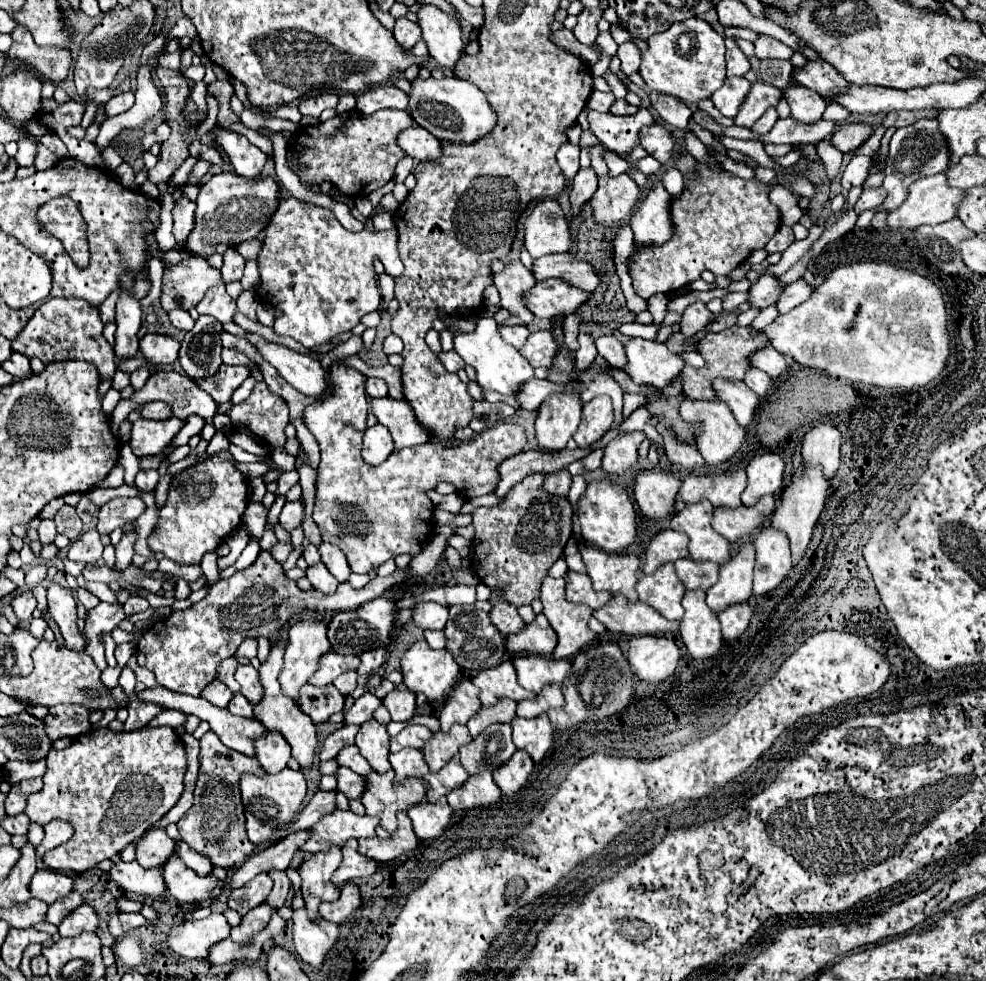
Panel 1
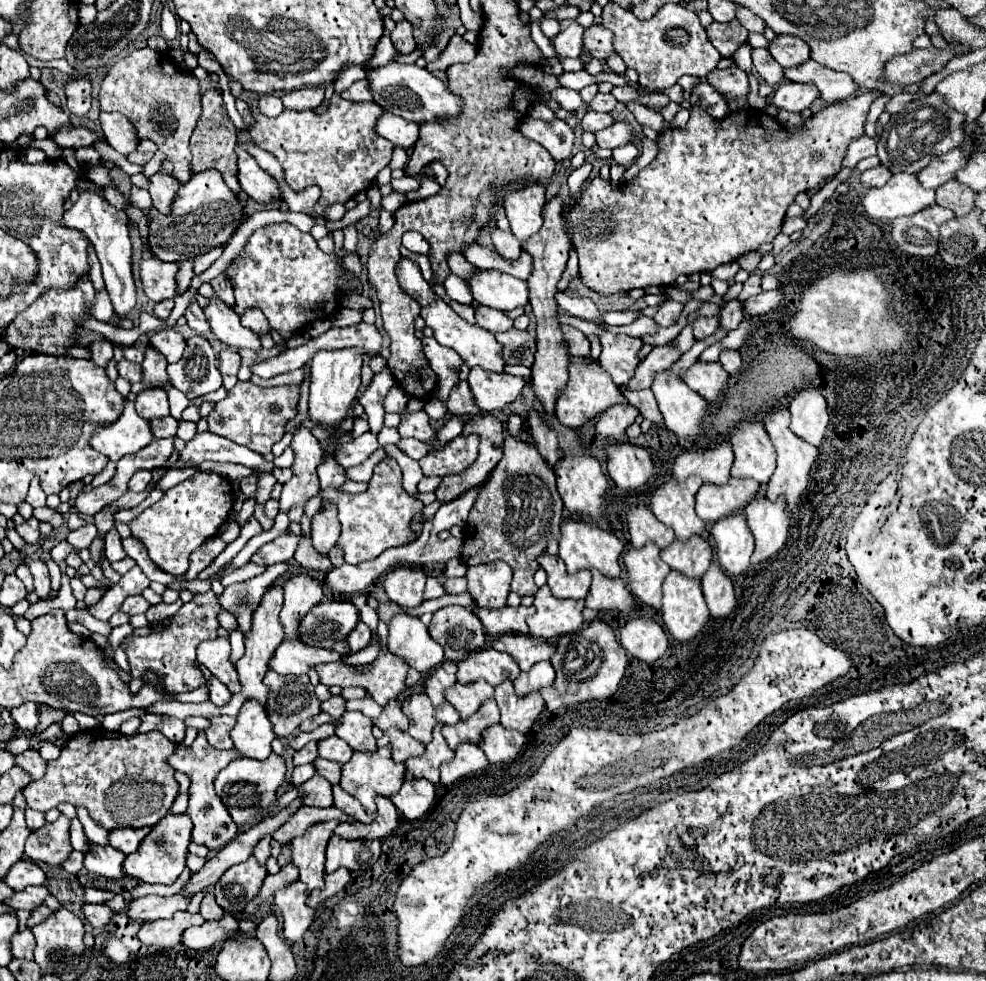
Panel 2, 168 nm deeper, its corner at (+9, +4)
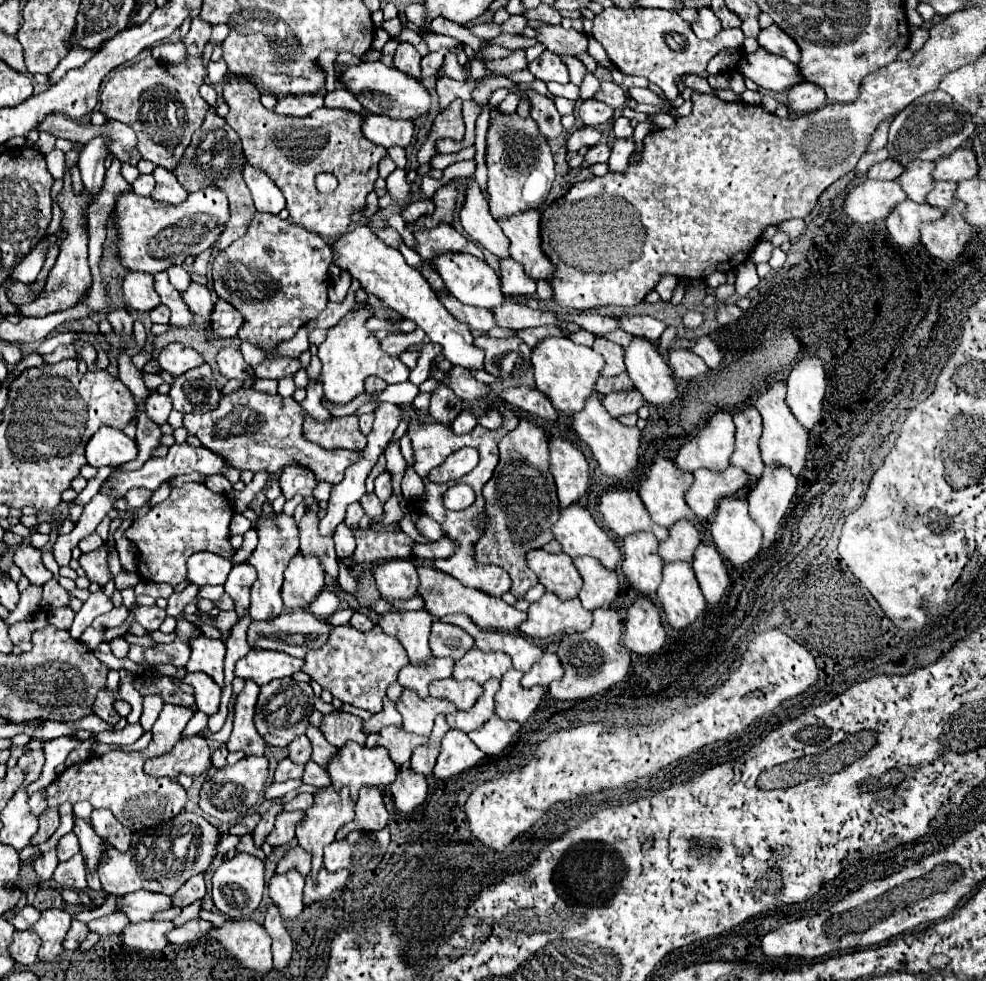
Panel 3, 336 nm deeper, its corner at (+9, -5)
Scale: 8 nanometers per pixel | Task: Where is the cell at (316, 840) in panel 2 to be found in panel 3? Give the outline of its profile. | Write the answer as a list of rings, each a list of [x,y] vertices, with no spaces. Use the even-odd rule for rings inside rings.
[[[324,787],[314,793],[314,805],[310,809],[306,809],[306,819],[302,823],[298,823],[298,827],[296,827],[298,845],[304,847],[304,851],[308,851],[312,855],[312,877],[316,875],[316,871],[322,869],[324,847],[328,843],[332,843],[336,831],[352,819],[354,819],[354,803],[350,801],[350,793],[346,787],[342,791],[334,791],[332,787]]]

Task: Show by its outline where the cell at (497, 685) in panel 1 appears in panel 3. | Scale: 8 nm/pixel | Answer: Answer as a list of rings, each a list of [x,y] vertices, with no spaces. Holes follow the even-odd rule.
[[[470,649],[454,665],[454,679],[466,681],[472,679],[484,685],[488,679],[502,679],[502,675],[512,669],[512,659],[504,653],[484,653],[480,649]]]

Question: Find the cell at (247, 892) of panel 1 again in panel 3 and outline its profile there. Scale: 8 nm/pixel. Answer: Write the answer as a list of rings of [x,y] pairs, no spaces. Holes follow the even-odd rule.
[[[238,853],[230,861],[224,861],[212,877],[212,893],[220,893],[220,913],[226,919],[248,919],[260,905],[264,887],[264,865],[250,853]]]

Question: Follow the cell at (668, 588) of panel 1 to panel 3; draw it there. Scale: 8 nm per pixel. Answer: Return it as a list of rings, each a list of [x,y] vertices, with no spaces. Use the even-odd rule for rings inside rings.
[[[650,533],[628,535],[622,545],[622,571],[630,585],[646,597],[652,597],[662,579],[662,559],[658,555],[658,541]]]

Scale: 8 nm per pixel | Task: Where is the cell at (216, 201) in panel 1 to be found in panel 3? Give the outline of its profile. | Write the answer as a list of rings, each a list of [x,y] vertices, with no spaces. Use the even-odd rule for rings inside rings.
[[[206,187],[204,191],[190,193],[184,203],[168,205],[126,193],[116,199],[116,227],[120,233],[120,261],[130,271],[160,273],[174,265],[184,265],[186,257],[196,257],[206,249],[212,249],[216,239],[222,235],[230,211],[224,191],[218,187]]]

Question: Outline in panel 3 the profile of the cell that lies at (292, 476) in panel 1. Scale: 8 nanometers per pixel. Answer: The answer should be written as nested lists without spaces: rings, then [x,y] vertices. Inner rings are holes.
[[[176,443],[170,447],[168,455],[166,457],[152,457],[142,469],[138,471],[130,471],[130,473],[122,473],[118,477],[112,477],[104,489],[104,493],[114,493],[118,497],[124,497],[128,489],[132,487],[146,487],[150,491],[156,491],[162,483],[166,481],[172,481],[174,477],[178,475],[184,475],[184,473],[200,473],[200,475],[212,475],[212,473],[222,473],[224,469],[230,469],[228,463],[224,463],[224,459],[220,459],[214,451],[208,451],[206,447],[192,447],[188,443]]]

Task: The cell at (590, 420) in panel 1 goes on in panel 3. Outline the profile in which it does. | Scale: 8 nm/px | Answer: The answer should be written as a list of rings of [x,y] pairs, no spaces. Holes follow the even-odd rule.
[[[548,337],[532,351],[532,365],[536,389],[550,399],[558,413],[572,417],[576,411],[582,411],[584,403],[596,393],[596,381],[604,367],[604,357],[590,347],[572,343],[568,337]]]

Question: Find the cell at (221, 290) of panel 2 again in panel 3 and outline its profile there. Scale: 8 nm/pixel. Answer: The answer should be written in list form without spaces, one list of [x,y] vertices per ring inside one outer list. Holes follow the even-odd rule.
[[[218,299],[210,321],[218,337],[236,337],[236,331],[242,325],[242,315],[228,301]]]

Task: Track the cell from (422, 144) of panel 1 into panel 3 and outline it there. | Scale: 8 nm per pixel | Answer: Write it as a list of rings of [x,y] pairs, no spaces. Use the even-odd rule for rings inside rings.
[[[364,111],[366,119],[362,123],[364,137],[376,145],[382,147],[408,147],[414,137],[414,123],[412,121],[400,121],[390,119],[388,115],[374,115],[370,111]]]

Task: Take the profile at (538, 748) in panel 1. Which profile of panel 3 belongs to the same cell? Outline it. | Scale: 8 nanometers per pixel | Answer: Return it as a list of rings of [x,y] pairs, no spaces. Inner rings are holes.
[[[510,669],[502,677],[502,687],[496,693],[494,701],[496,701],[496,715],[500,719],[516,721],[516,723],[524,725],[532,717],[532,713],[536,711],[546,689],[540,687],[540,685],[524,689],[520,685],[520,677],[522,677],[520,671]]]

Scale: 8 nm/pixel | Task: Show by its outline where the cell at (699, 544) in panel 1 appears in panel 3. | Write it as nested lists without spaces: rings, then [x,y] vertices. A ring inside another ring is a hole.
[[[656,459],[638,489],[654,523],[670,529],[672,523],[678,523],[680,519],[696,519],[684,501],[688,485],[692,485],[692,473],[682,473],[668,459]]]

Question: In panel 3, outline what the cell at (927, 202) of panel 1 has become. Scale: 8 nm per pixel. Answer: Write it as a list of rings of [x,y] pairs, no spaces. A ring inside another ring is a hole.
[[[864,179],[850,189],[844,211],[854,223],[872,223],[888,219],[896,203],[908,199],[898,181],[870,181]]]

